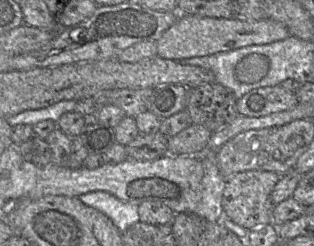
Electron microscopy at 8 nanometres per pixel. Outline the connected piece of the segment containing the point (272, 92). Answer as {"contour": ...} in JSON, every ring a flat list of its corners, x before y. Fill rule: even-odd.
{"contour":[[280,85,253,89,237,99,238,115,262,117,293,108,298,103,294,92,284,90]]}

